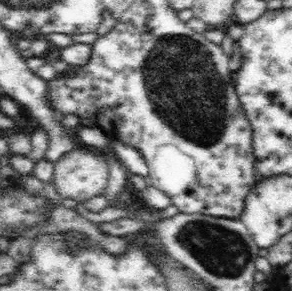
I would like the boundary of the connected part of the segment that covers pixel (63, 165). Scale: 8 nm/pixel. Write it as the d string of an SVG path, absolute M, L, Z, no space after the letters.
M81 145L79 149L63 155L54 164L52 185L62 199L75 199L77 202L88 201L90 197L103 195L108 183L108 162L104 151Z

